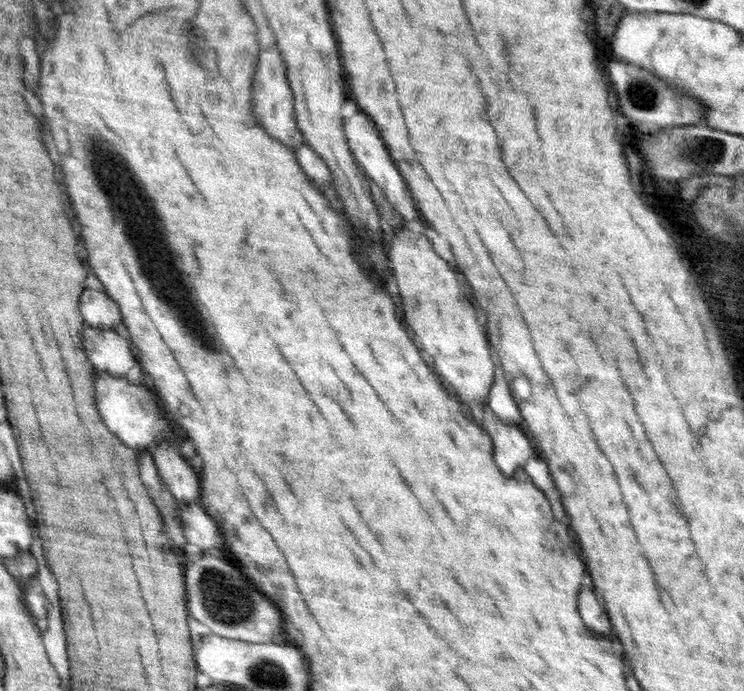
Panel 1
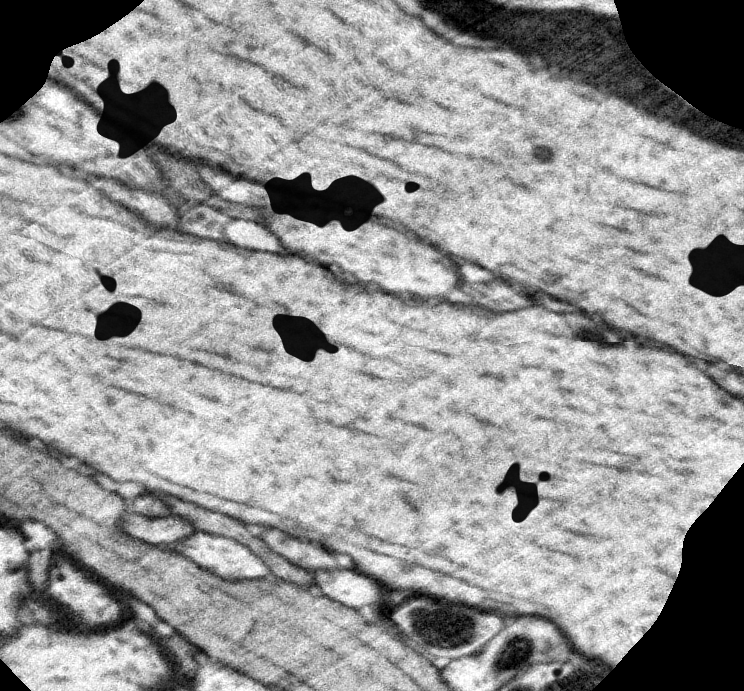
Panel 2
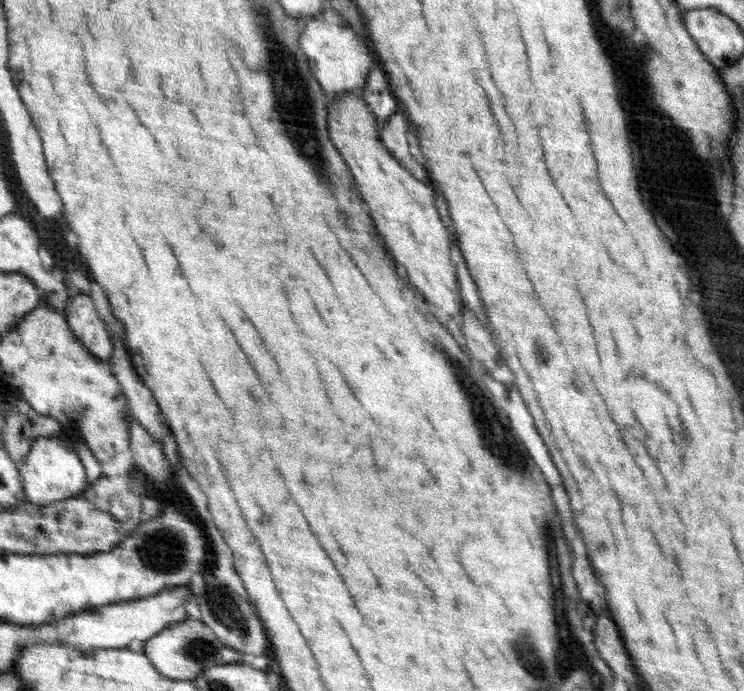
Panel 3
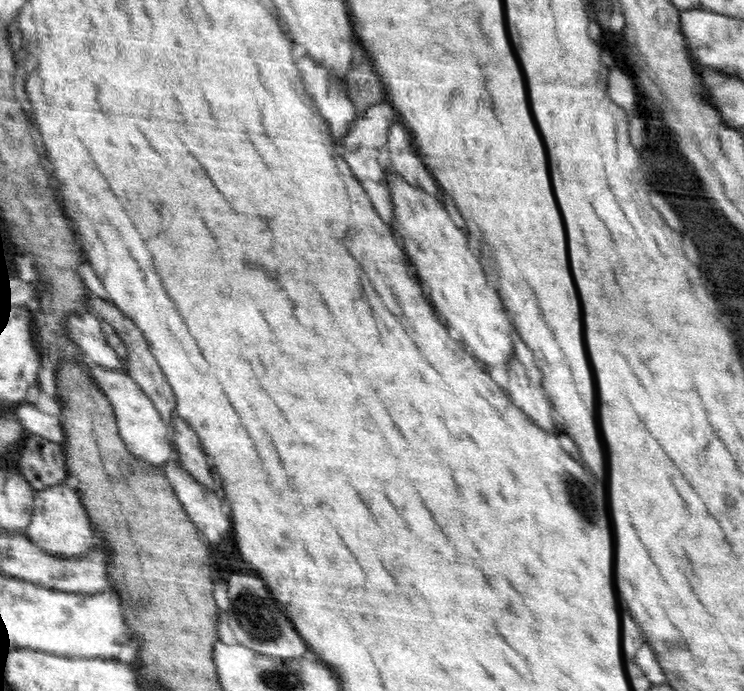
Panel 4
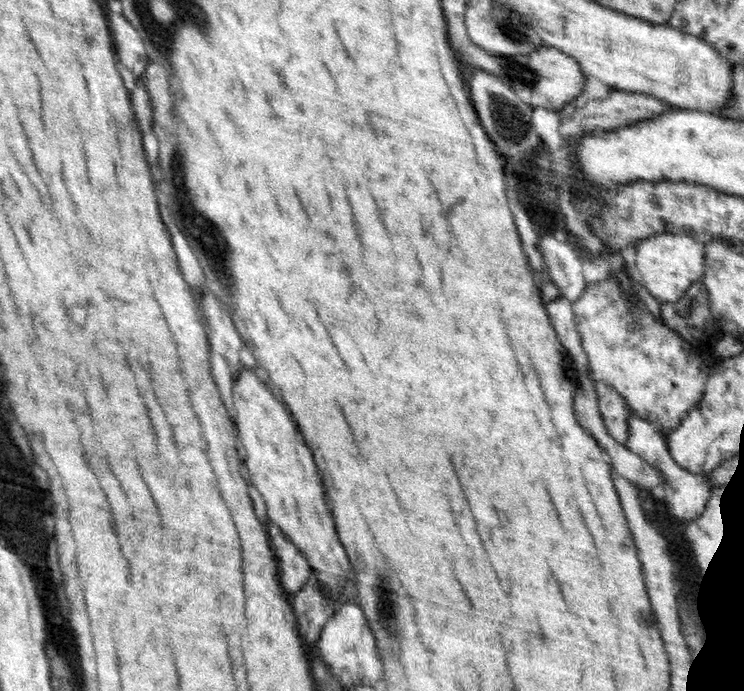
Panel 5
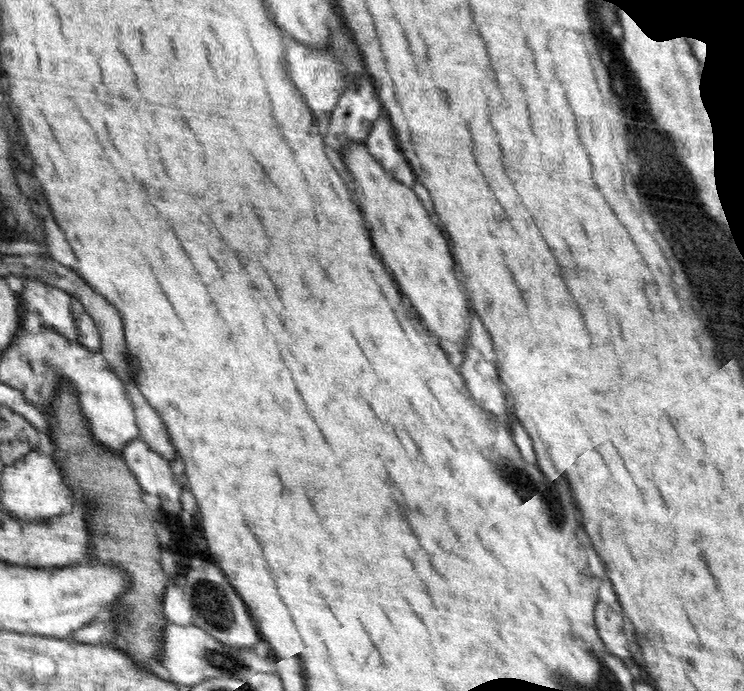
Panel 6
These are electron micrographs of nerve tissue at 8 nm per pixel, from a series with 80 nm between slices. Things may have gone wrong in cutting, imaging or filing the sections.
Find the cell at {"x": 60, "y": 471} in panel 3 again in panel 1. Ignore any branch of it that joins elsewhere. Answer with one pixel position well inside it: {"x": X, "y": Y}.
{"x": 0, "y": 515}

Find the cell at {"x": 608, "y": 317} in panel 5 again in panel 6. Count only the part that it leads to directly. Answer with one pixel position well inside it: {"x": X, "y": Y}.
{"x": 39, "y": 361}

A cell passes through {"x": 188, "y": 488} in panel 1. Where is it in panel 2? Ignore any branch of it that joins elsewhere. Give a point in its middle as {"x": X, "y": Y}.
{"x": 308, "y": 556}

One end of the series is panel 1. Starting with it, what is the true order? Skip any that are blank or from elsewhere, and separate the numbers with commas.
1, 2, 4, 6, 5, 3

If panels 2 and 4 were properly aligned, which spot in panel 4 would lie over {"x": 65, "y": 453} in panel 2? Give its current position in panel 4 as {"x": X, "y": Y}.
{"x": 88, "y": 237}

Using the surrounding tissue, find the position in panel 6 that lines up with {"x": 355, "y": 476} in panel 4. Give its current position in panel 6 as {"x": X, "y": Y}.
{"x": 319, "y": 466}

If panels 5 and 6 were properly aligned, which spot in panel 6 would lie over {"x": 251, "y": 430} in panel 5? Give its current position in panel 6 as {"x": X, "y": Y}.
{"x": 441, "y": 275}

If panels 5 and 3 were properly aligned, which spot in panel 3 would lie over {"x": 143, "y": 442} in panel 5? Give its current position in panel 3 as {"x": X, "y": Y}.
{"x": 555, "y": 248}

